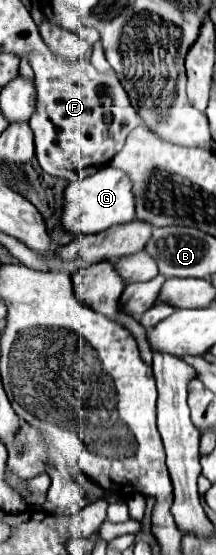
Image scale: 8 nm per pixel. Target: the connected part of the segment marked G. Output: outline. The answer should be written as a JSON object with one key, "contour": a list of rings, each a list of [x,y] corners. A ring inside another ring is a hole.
{"contour":[[[103,166],[101,172],[73,182],[65,188],[61,224],[71,234],[97,234],[115,224],[127,224],[135,218],[135,198],[131,196],[131,182],[123,172]]]}

